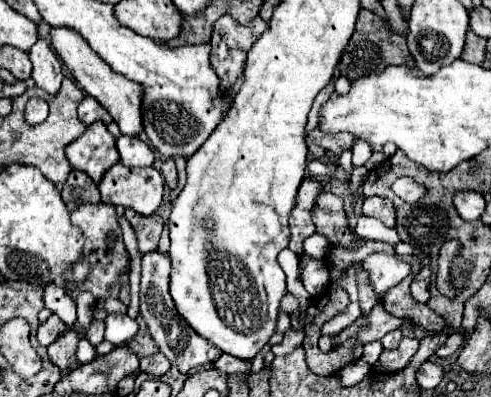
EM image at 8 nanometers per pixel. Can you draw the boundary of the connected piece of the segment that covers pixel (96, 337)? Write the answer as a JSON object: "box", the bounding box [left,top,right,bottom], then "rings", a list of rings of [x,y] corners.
{"box":[73,320,105,346],"rings":[[[91,320],[91,324],[89,324],[89,328],[85,330],[79,322],[75,322],[73,324],[73,328],[77,330],[77,334],[79,334],[79,338],[87,338],[93,346],[97,346],[99,342],[103,342],[103,330],[105,330],[105,326],[103,326],[103,322],[101,320]]]}

